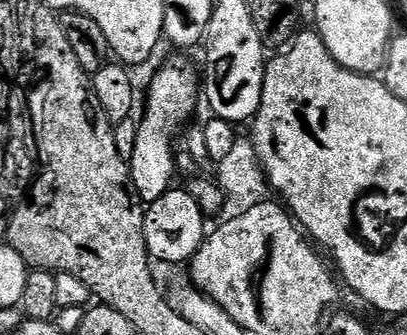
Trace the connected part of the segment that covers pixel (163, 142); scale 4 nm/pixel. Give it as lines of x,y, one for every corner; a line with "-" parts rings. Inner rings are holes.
167,66
164,70
156,72
155,79
152,80
151,87
147,90
147,111
144,112
143,118
138,119
137,144
133,147
133,156
129,159
131,179
144,204
157,201
162,194
172,189
174,182
171,181
175,178
175,170
177,174
177,162
175,166
175,150
171,145
175,142
175,133
179,129
182,131
191,117
196,117
197,107
201,102
201,78
200,75
198,78
194,74
196,73
194,69
191,70
186,70
183,66

